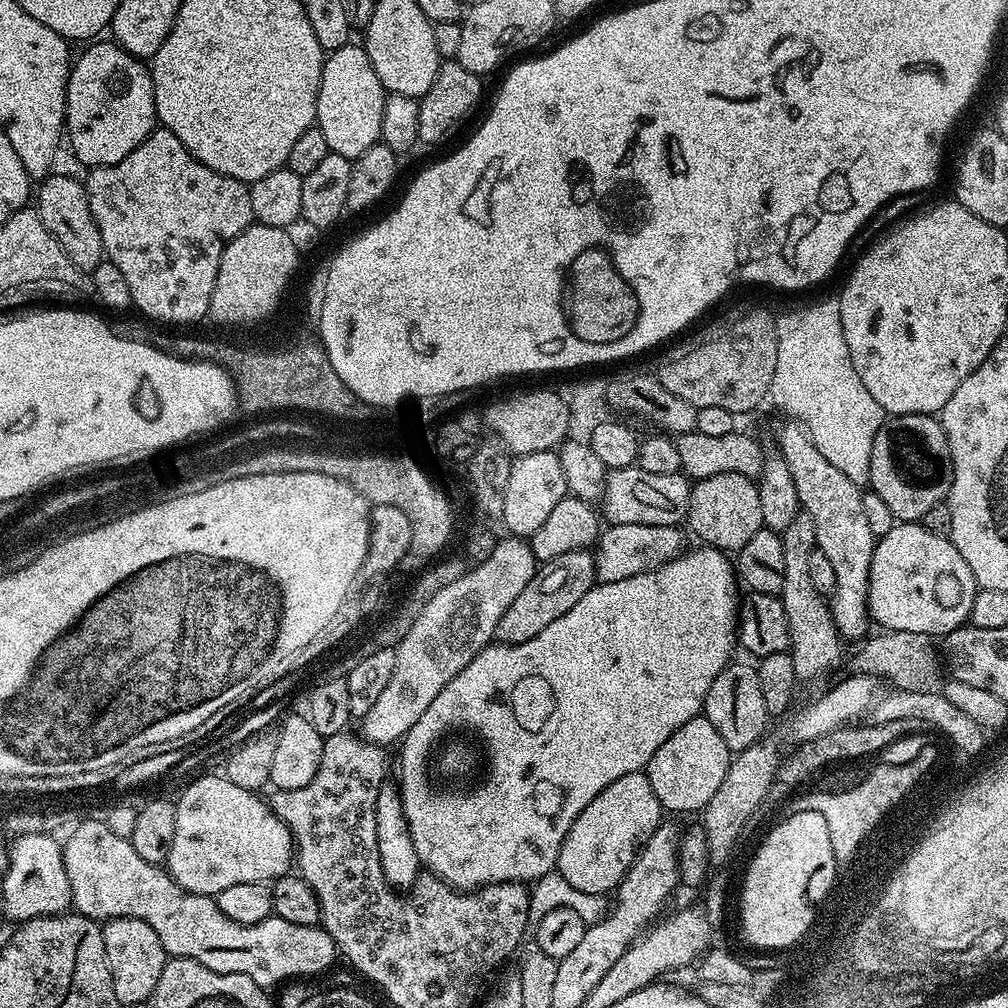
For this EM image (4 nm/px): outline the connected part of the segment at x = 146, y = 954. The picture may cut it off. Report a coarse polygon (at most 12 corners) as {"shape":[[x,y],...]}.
{"shape":[[138,918],[103,925],[121,1006],[156,995],[169,962],[162,938]]}

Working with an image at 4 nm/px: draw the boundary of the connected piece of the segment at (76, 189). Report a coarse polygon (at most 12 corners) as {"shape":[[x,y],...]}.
{"shape":[[62,174],[40,185],[43,224],[74,266],[105,259],[87,187]]}

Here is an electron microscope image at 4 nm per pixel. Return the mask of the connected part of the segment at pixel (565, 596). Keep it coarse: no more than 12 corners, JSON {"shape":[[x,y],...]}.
{"shape":[[591,551],[541,563],[495,639],[530,642],[596,580]]}

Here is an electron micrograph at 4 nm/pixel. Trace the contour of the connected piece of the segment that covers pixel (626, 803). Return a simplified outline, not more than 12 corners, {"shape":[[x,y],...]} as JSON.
{"shape":[[643,771],[606,786],[560,847],[582,894],[619,888],[662,823]]}

